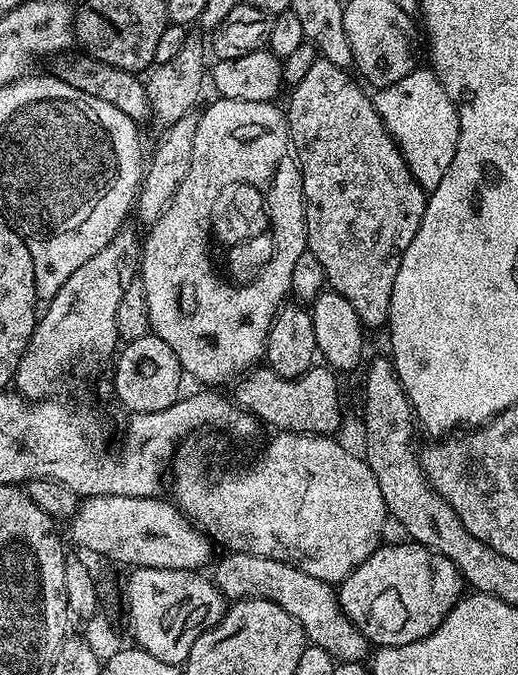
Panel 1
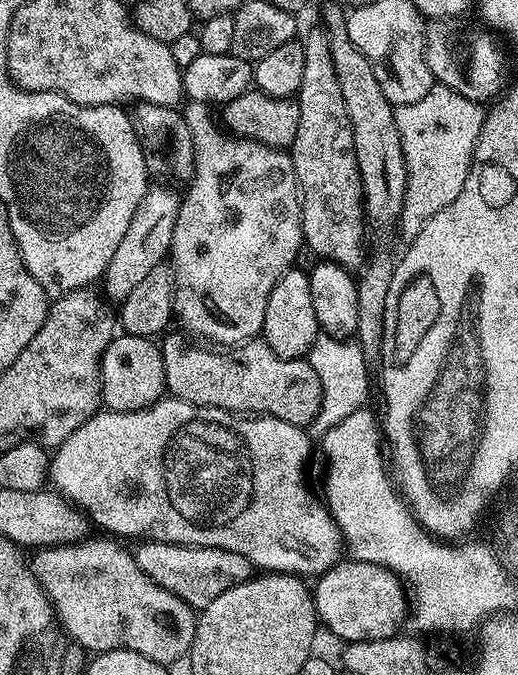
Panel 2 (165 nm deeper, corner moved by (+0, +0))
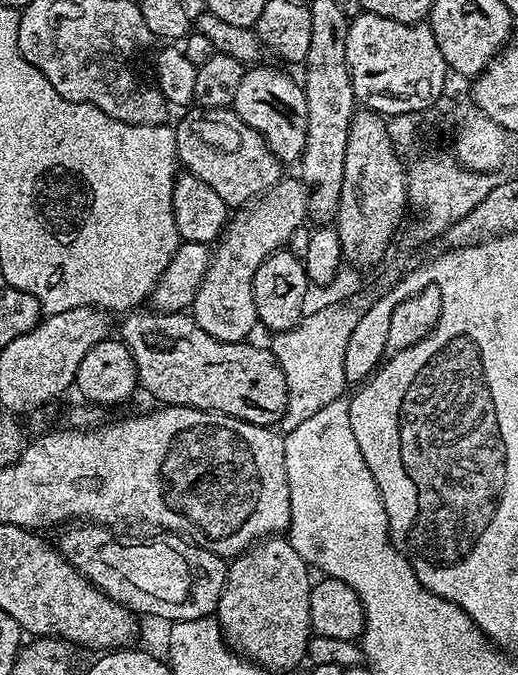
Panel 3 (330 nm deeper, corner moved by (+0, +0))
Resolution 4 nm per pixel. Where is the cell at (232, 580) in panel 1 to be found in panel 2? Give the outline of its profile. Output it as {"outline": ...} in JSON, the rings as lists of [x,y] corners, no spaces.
{"outline":[[[141,543],[134,555],[140,569],[158,586],[170,590],[182,602],[189,604],[193,610],[199,610],[214,602],[218,594],[226,594],[243,580],[251,580],[254,575],[252,563],[234,550],[217,548],[193,548],[187,544]]]}

